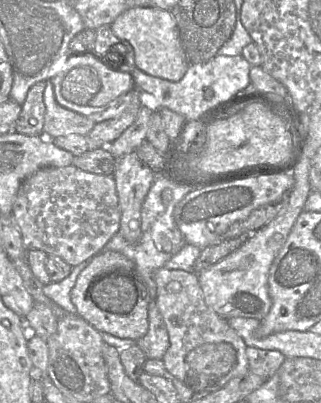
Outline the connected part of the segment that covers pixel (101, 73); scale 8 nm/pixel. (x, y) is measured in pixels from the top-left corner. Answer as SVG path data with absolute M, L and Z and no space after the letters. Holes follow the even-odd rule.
M93 53L71 54L68 57L67 61L65 62L62 70L56 76L54 76L52 79L50 79L50 81L53 85L56 101L62 107L65 107L69 110L72 110L72 111L82 114L84 116L90 116L96 112L103 111L101 109L102 106L106 106L107 104L109 104L111 101L115 100L119 96L125 95L135 88L134 80L133 80L131 73L111 69L101 59L96 57ZM80 66L93 68L101 81L101 89L89 101L89 103L88 103L89 105L75 104L75 103L67 100L66 98L64 98L61 93L61 85L62 85L63 79L65 78L66 74L71 69L76 68L76 67L80 67Z

